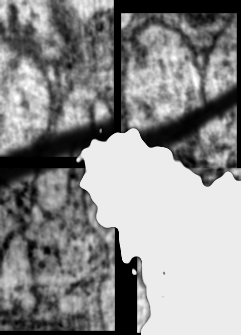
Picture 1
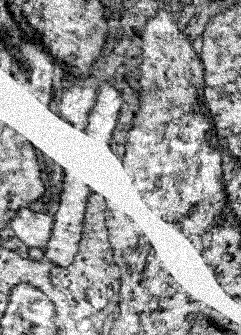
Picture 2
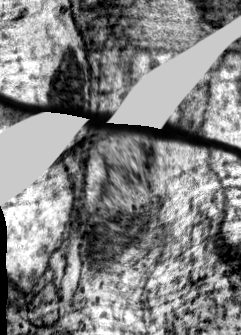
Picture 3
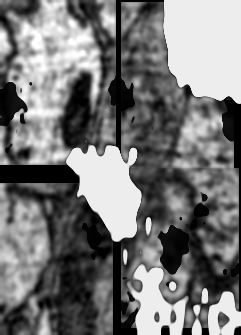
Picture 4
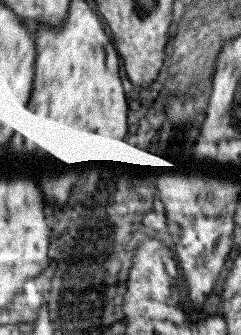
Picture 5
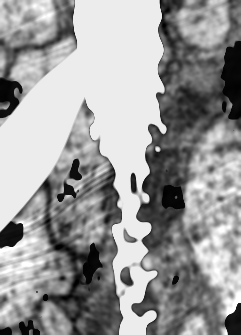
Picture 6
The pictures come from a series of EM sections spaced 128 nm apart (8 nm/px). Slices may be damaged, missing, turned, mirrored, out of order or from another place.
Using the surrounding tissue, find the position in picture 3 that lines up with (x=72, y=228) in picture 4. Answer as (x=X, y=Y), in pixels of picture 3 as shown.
(x=105, y=221)

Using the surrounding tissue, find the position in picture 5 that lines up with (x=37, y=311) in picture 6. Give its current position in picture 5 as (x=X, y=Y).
(x=23, y=311)

